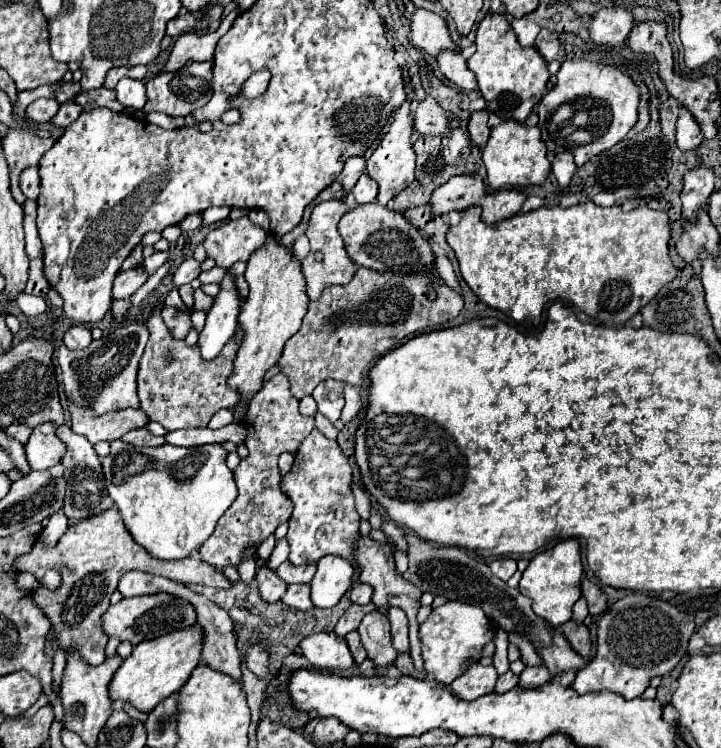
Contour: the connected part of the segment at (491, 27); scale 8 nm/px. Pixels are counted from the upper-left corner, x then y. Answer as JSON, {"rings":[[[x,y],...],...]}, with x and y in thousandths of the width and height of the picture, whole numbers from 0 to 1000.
{"rings":[[[677,17],[663,39],[660,39],[660,71],[649,79],[649,90],[652,95],[660,100],[663,106],[663,119],[669,124],[669,130],[674,132],[674,148],[691,154],[696,162],[721,162],[727,164],[727,159],[735,154],[738,143],[755,130],[757,124],[757,111],[760,111],[760,90],[755,84],[755,79],[749,76],[749,71],[741,63],[721,63],[705,25],[696,17]]]}

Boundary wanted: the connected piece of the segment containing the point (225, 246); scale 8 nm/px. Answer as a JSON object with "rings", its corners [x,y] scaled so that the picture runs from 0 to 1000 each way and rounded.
{"rings":[[[336,290],[330,295],[316,295],[311,298],[308,303],[302,306],[294,306],[288,311],[288,317],[283,320],[283,330],[286,330],[286,341],[294,344],[300,349],[302,357],[311,357],[311,360],[319,360],[325,352],[330,349],[344,349],[344,344],[358,336],[363,328],[369,325],[369,309],[358,301],[352,301],[344,290]]]}

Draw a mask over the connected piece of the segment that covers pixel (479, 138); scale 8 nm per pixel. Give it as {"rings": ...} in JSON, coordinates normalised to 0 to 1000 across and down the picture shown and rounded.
{"rings":[[[660,148],[652,156],[649,164],[649,178],[657,194],[663,194],[666,199],[674,194],[677,183],[680,183],[680,170],[677,170],[677,151],[674,148]]]}

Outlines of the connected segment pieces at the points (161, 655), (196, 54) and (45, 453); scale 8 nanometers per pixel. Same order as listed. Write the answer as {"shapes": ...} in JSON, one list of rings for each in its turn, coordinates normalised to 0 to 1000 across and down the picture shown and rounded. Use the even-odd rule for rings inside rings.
{"shapes":[[[[275,836],[261,841],[244,841],[219,854],[197,857],[194,862],[186,865],[183,876],[172,881],[172,886],[161,897],[153,913],[153,932],[158,937],[164,934],[178,937],[189,948],[208,953],[208,948],[214,948],[219,937],[236,932],[239,926],[247,926],[255,918],[266,897],[275,892],[280,862],[283,862],[283,846],[280,846],[280,838]]],[[[322,15],[308,31],[305,36],[291,44],[291,47],[283,47],[283,49],[275,49],[269,44],[255,44],[250,52],[244,52],[244,60],[236,71],[236,79],[230,82],[227,92],[222,98],[239,98],[239,95],[247,95],[250,90],[258,87],[261,79],[266,82],[291,82],[297,76],[297,63],[302,57],[302,52],[319,39],[319,33],[325,31],[325,25],[330,23],[327,15]]],[[[61,566],[61,568],[47,571],[39,592],[33,595],[36,614],[44,627],[61,630],[61,627],[69,627],[83,619],[86,606],[89,606],[89,595],[78,584],[75,574],[78,574],[75,566]]]]}

